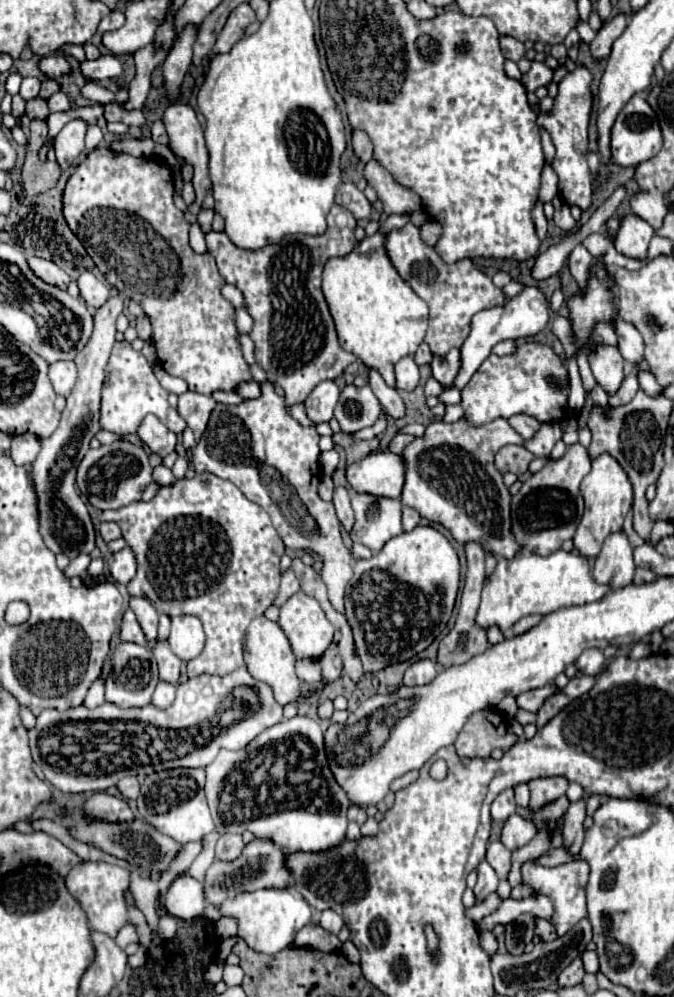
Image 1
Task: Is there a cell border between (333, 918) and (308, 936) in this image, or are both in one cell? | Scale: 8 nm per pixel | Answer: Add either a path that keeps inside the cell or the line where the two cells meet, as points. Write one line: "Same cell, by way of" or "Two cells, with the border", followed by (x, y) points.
Two cells, with the border (317, 919), (318, 924), (325, 931), (329, 931), (329, 933), (333, 933), (333, 935), (338, 935)

